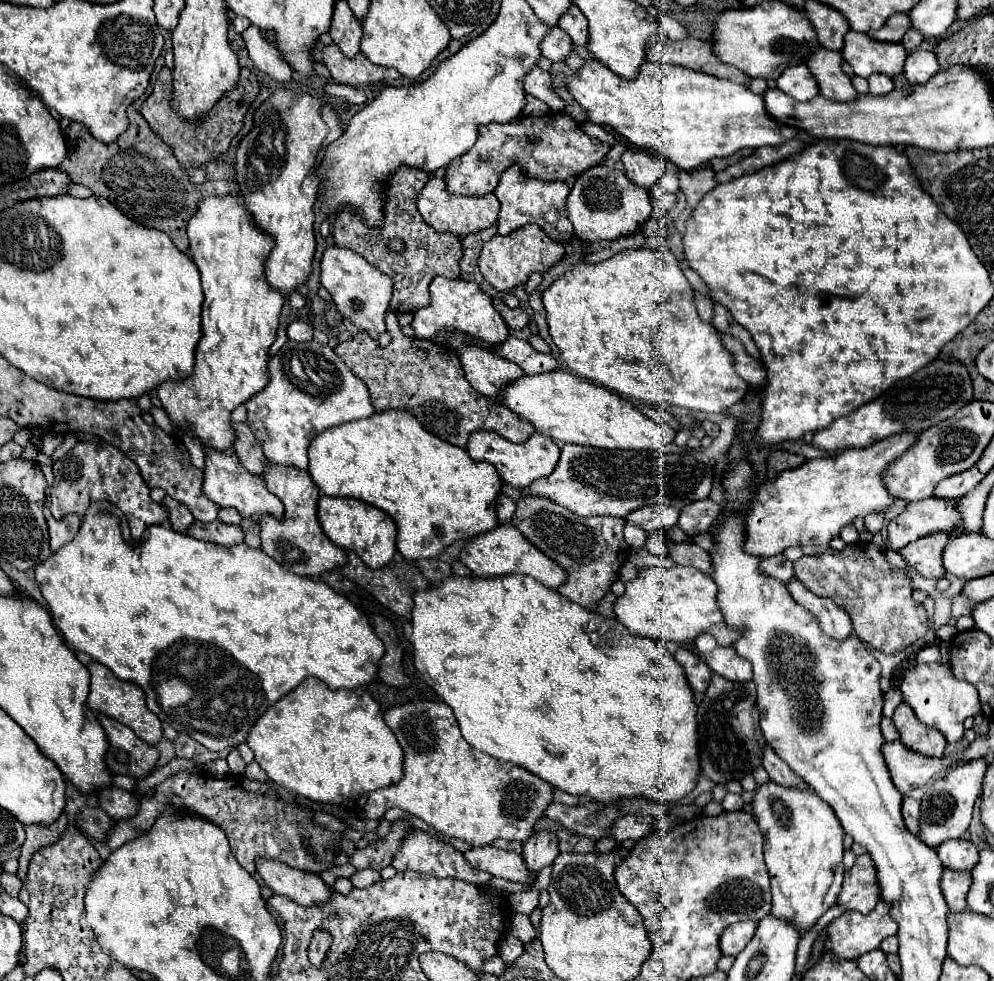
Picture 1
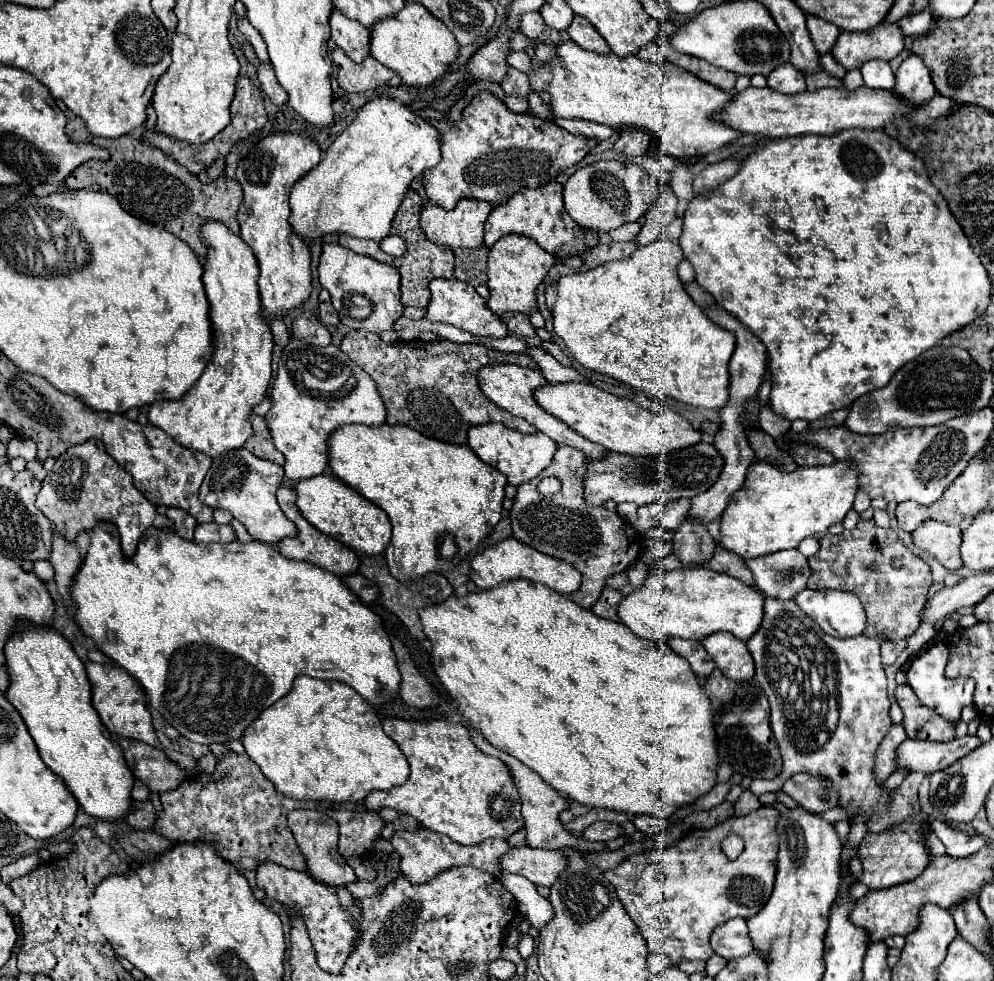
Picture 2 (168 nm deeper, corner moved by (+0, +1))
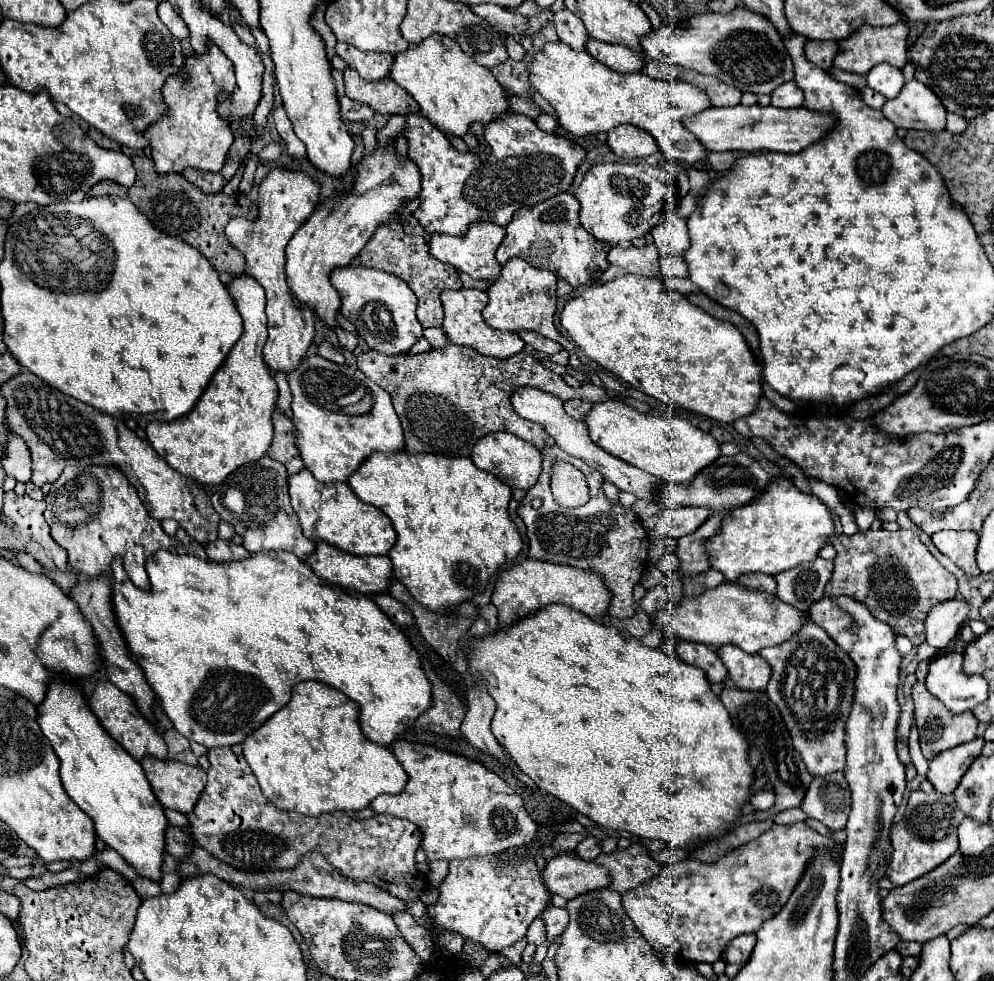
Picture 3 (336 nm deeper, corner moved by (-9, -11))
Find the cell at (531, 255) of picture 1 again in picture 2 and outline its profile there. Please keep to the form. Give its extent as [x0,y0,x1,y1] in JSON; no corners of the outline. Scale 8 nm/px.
[487,235,555,315]

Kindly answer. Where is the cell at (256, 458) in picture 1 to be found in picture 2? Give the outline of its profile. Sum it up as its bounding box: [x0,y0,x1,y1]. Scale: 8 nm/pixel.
[245,415,285,465]

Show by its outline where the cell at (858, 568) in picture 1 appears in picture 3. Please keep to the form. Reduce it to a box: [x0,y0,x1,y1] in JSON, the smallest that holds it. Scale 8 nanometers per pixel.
[828,531,956,647]

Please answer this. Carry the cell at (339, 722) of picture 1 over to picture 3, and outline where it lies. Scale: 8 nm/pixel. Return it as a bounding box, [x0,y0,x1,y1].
[244,681,408,817]

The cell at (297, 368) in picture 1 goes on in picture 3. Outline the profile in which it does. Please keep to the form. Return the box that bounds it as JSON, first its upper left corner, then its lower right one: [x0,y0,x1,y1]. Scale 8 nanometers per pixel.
[288,355,404,483]

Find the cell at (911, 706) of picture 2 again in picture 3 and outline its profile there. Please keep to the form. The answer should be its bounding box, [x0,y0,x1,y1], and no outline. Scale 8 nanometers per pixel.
[912,683,978,759]

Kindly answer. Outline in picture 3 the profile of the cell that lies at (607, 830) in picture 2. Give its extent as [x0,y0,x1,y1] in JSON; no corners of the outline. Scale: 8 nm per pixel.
[576,837,602,859]

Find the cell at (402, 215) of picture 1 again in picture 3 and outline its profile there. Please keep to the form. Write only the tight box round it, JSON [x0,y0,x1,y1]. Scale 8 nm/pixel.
[358,221,462,327]

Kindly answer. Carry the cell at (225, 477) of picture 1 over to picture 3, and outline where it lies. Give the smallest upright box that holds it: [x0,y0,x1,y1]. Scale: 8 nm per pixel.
[210,457,314,559]

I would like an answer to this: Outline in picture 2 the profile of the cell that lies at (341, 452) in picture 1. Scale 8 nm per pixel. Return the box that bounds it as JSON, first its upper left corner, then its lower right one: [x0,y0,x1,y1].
[329,425,507,581]

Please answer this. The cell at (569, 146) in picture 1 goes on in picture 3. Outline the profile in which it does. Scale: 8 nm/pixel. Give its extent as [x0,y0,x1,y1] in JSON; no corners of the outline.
[406,113,586,235]

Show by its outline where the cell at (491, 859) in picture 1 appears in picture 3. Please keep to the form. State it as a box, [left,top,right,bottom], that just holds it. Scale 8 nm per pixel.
[540,855,610,899]

